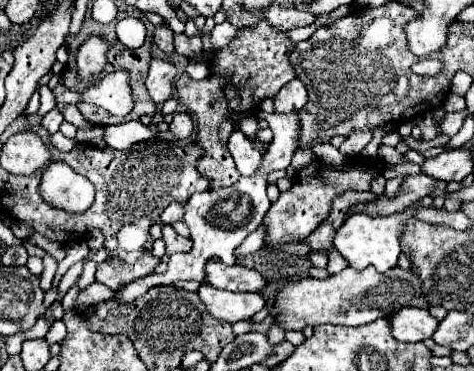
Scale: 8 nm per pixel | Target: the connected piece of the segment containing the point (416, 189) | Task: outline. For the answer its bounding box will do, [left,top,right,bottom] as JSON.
[369,172,441,214]

